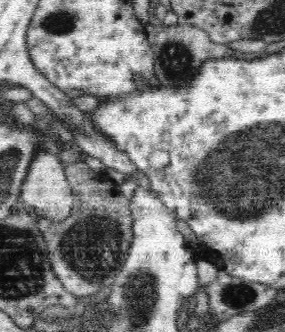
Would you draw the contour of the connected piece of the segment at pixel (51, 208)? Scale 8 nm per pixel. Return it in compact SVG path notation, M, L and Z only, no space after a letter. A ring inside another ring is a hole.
M37 152L24 182L21 183L20 198L23 198L23 204L31 206L33 212L41 218L59 222L71 216L73 192L69 187L65 169L57 156L51 152Z

